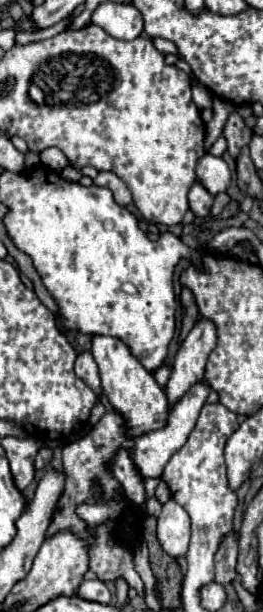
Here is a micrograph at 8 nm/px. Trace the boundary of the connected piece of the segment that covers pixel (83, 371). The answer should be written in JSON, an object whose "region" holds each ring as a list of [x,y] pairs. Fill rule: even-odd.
{"region":[[[81,353],[77,357],[77,361],[75,361],[75,373],[77,373],[77,377],[81,377],[97,393],[97,397],[101,397],[99,369],[97,369],[97,363],[93,361],[91,353]]]}

